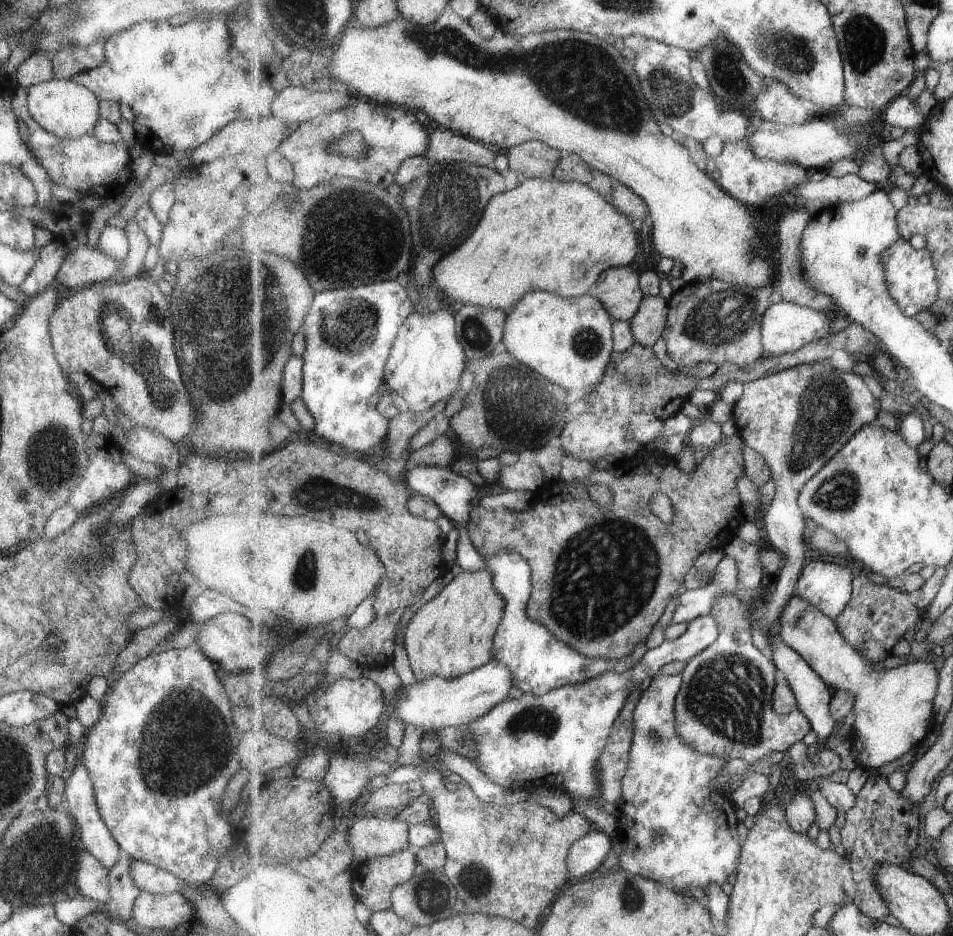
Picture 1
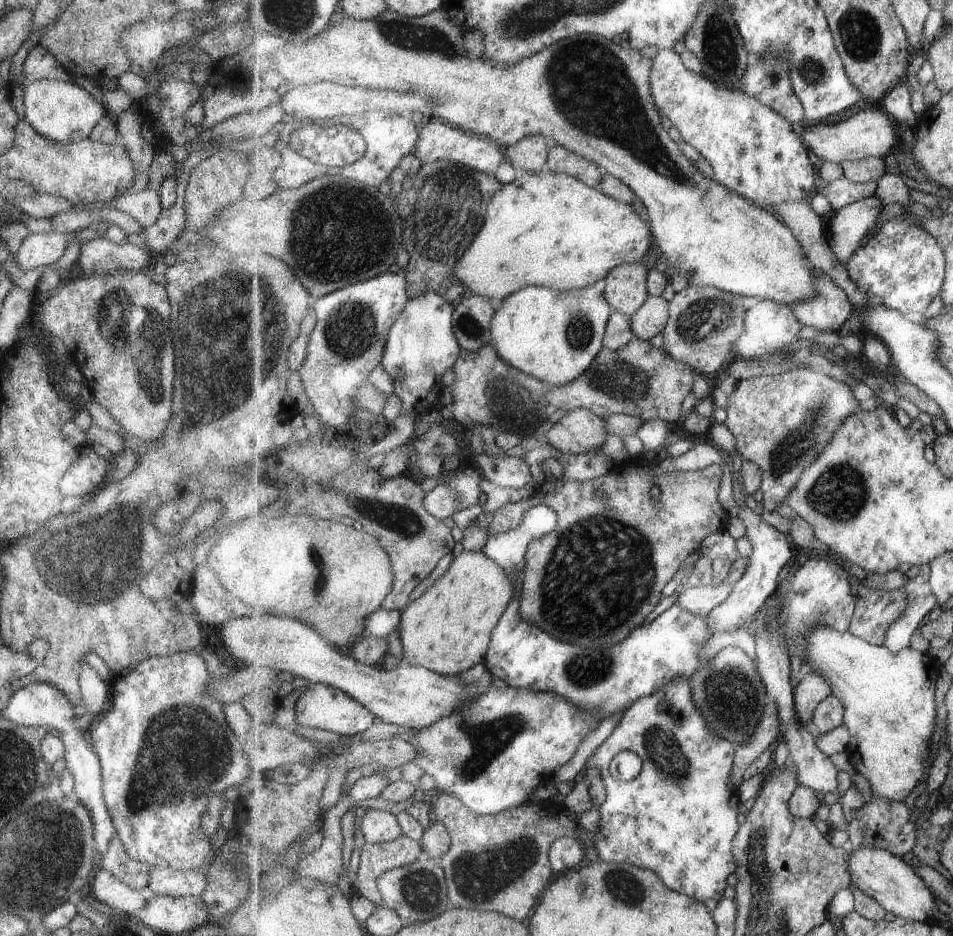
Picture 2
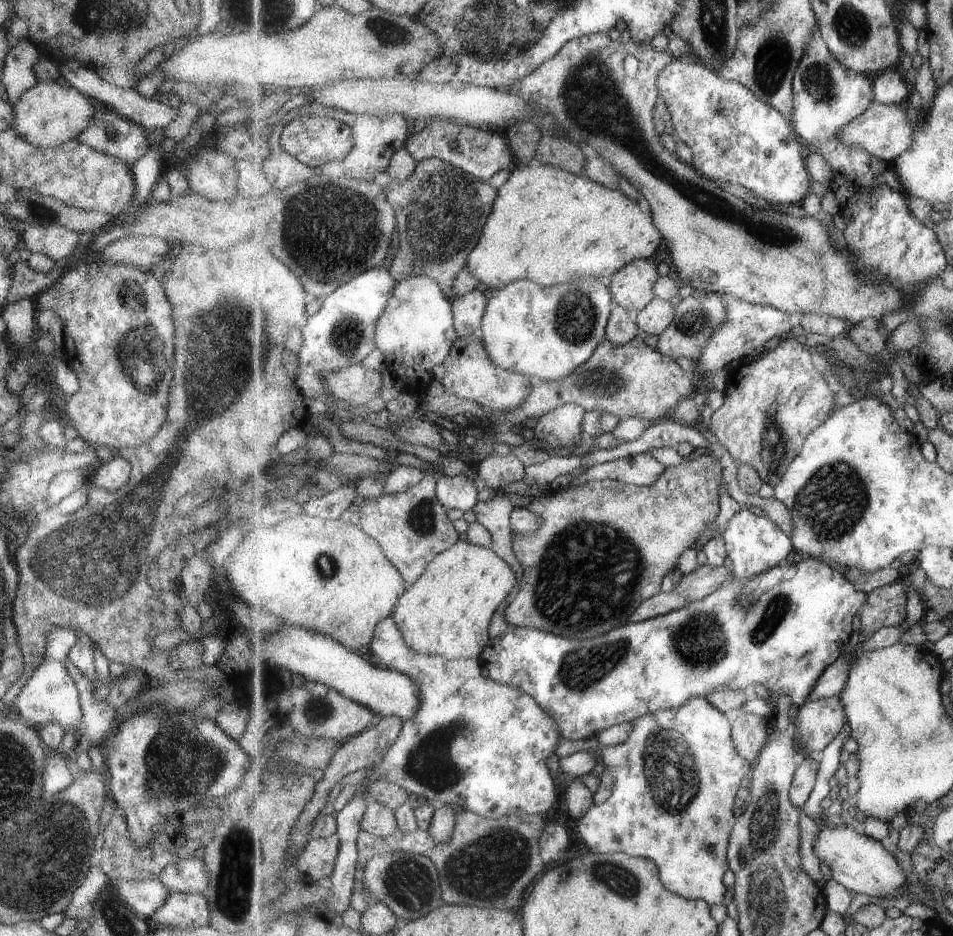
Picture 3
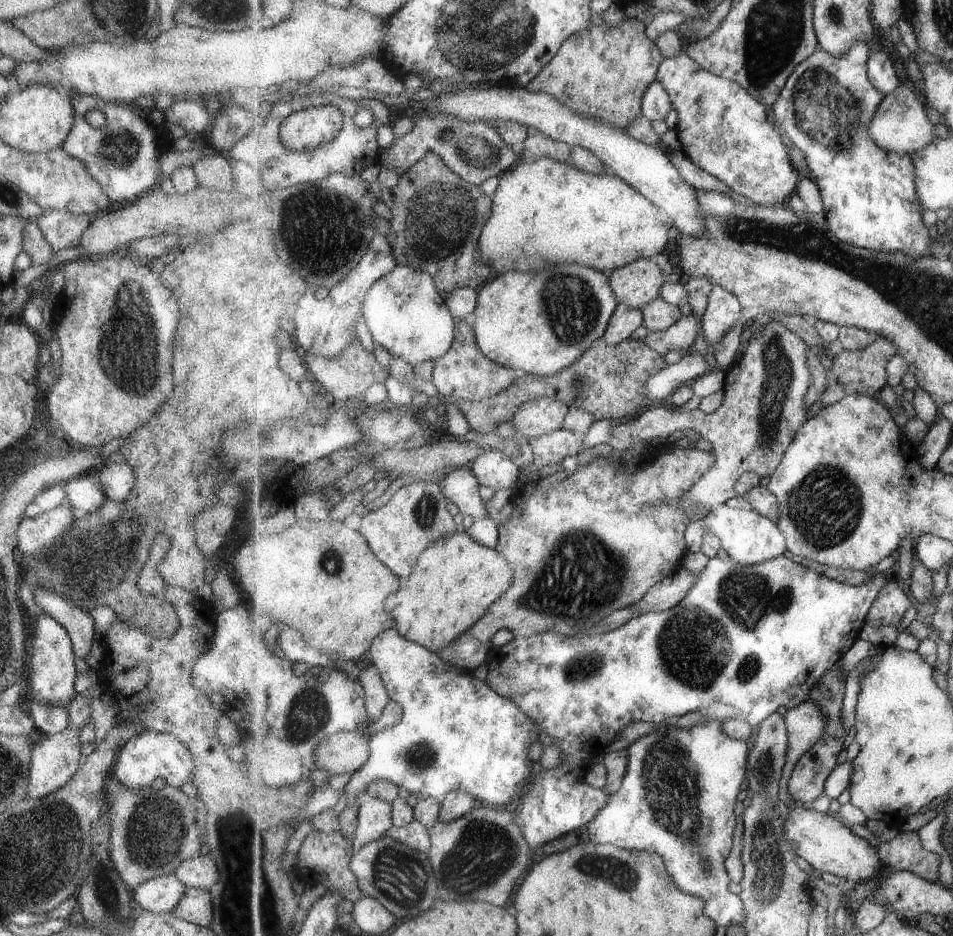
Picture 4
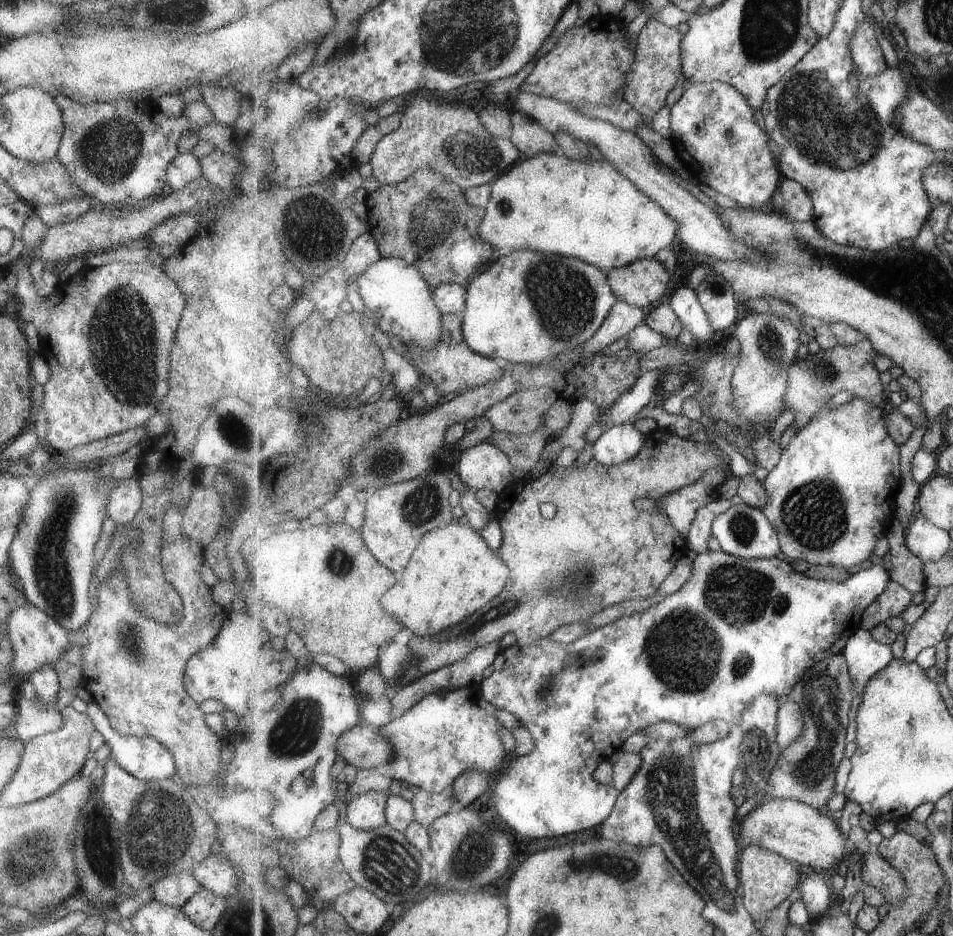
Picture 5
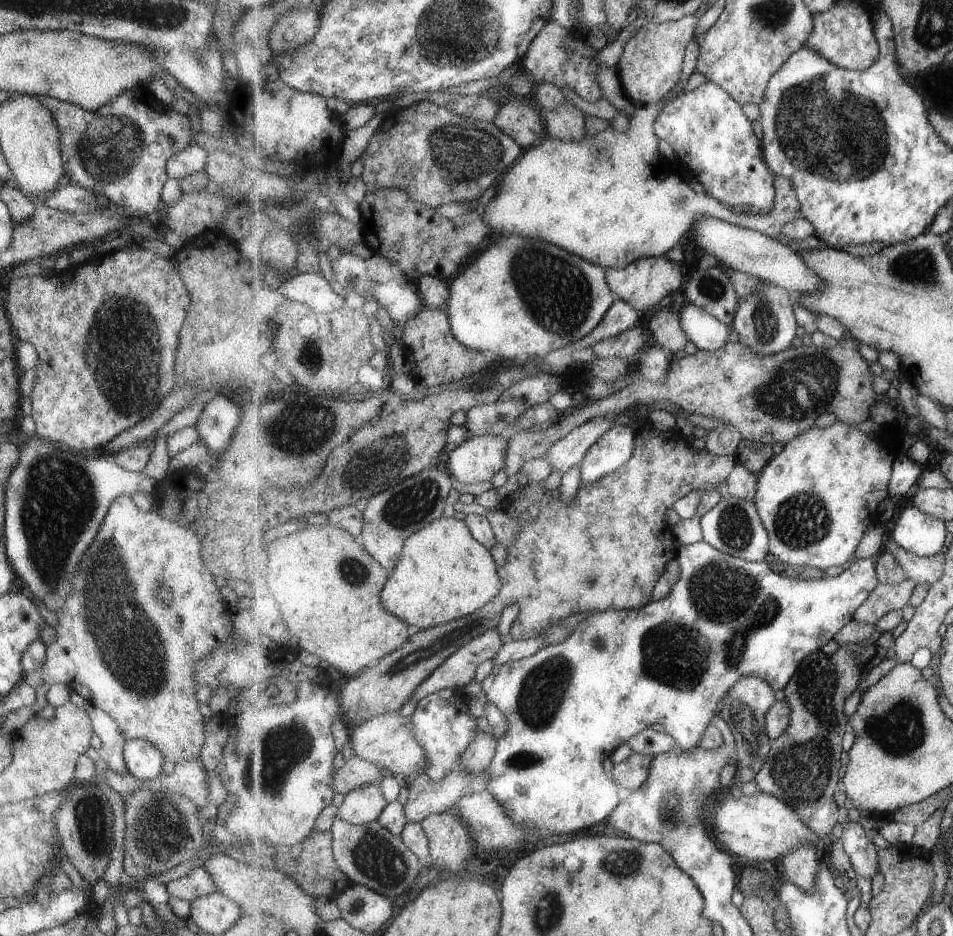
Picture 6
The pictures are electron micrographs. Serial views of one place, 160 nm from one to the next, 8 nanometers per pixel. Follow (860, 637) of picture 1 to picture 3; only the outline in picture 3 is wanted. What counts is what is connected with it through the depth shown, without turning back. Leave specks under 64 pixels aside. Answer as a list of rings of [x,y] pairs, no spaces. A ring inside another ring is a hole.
[[[901,582],[872,590],[860,612],[863,638],[871,638],[876,632],[907,618],[907,586]]]

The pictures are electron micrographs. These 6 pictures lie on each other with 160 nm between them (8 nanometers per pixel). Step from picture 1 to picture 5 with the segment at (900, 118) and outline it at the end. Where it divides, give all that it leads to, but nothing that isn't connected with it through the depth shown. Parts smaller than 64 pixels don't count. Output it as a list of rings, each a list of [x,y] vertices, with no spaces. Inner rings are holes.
[[[866,20],[851,42],[854,62],[865,77],[881,75],[888,70],[875,29],[870,21]]]

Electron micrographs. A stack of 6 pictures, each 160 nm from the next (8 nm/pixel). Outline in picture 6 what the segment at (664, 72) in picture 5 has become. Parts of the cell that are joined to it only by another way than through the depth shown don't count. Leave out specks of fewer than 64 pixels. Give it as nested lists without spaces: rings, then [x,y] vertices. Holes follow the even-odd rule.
[[[698,10],[679,21],[655,23],[649,21],[641,27],[634,36],[623,46],[623,53],[618,64],[618,75],[622,82],[625,94],[638,106],[659,102],[668,96],[677,86],[685,50],[689,42],[696,35],[696,28],[700,23],[703,11]]]

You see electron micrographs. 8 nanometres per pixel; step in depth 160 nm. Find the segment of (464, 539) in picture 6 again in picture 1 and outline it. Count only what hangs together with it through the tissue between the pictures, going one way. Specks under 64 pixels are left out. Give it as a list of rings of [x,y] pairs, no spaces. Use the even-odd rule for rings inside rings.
[[[487,568],[474,573],[463,571],[413,614],[403,638],[419,681],[431,677],[456,679],[496,660],[494,638],[507,602],[497,592],[493,581],[492,572]]]

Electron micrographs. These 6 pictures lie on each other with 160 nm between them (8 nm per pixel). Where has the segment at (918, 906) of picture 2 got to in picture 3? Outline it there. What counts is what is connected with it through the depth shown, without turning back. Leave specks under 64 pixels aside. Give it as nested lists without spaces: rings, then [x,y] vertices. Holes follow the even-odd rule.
[[[819,824],[820,832],[815,841],[815,853],[832,873],[832,878],[845,885],[853,894],[867,894],[875,898],[897,898],[907,893],[907,873],[905,865],[893,856],[885,842],[878,841],[853,827],[827,827]]]

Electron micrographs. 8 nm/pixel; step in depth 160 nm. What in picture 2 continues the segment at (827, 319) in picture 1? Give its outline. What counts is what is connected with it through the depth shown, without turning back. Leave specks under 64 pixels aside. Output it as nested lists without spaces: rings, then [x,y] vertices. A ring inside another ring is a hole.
[[[758,300],[758,303],[747,310],[746,325],[742,335],[734,342],[737,358],[763,358],[782,351],[787,344],[797,342],[805,324],[797,318],[791,305],[772,300]]]

